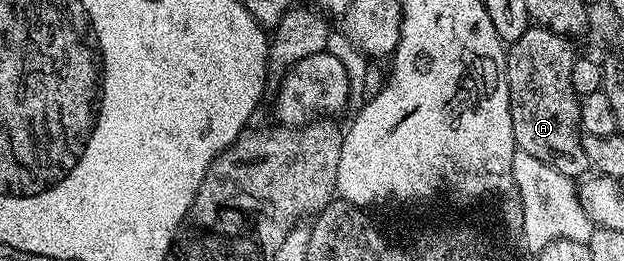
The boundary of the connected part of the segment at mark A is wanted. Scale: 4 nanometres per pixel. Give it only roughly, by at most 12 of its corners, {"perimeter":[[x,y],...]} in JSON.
{"perimeter":[[531,26],[507,50],[516,149],[591,170],[572,42]]}

